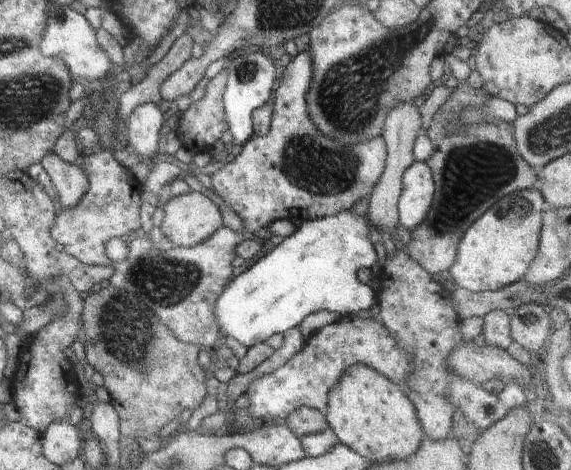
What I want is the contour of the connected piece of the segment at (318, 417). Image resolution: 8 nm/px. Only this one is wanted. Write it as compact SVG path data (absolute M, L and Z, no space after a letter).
M300 406L290 411L285 417L285 424L299 438L308 434L319 434L330 429L325 414L308 406Z

